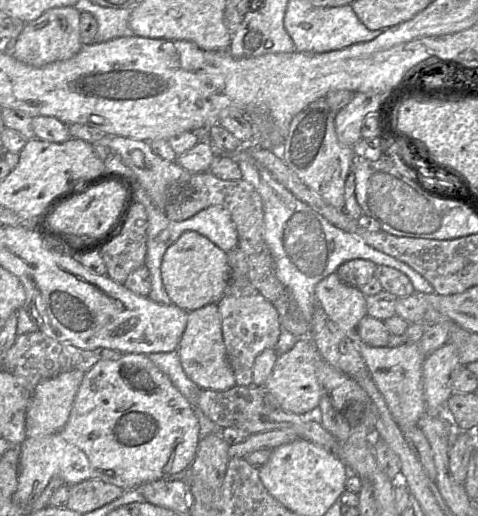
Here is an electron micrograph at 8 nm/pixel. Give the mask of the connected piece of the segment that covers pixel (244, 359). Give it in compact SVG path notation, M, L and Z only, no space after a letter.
M260 293L250 296L224 294L216 304L221 317L223 340L236 385L250 386L255 358L265 349L275 349L283 330L278 311Z

